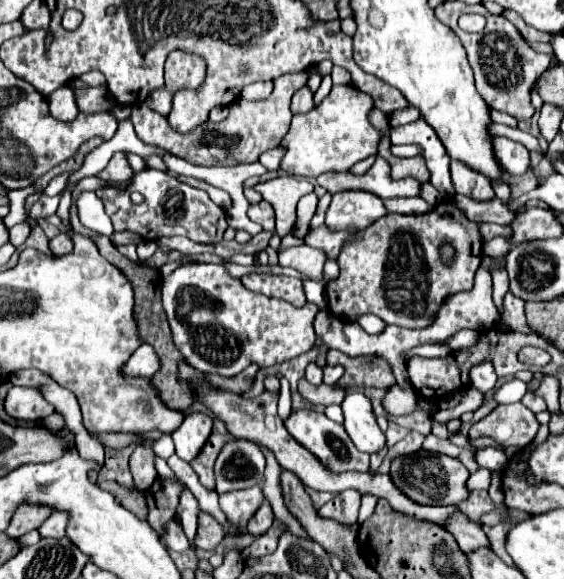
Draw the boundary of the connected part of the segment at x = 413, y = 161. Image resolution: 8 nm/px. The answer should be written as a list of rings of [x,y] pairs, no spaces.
[[[385,138],[379,144],[379,154],[389,162],[389,166],[391,166],[391,178],[393,180],[399,180],[399,178],[405,178],[405,176],[415,176],[421,182],[429,182],[429,172],[427,172],[427,166],[423,162],[423,156],[397,158],[397,156],[391,154],[389,142]]]

